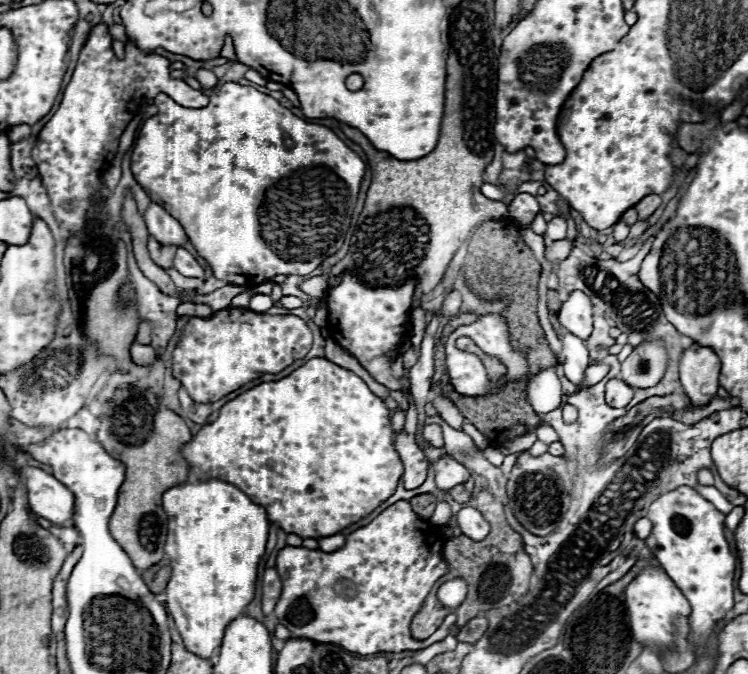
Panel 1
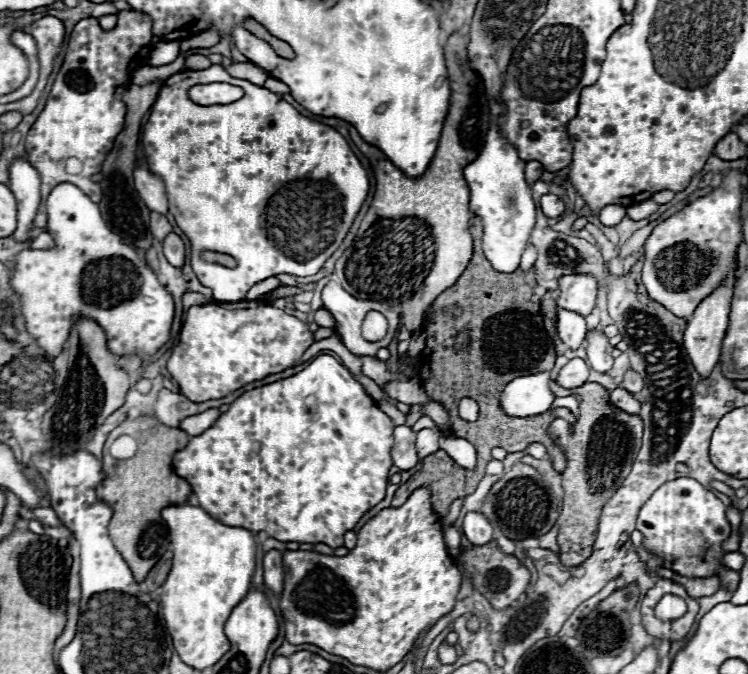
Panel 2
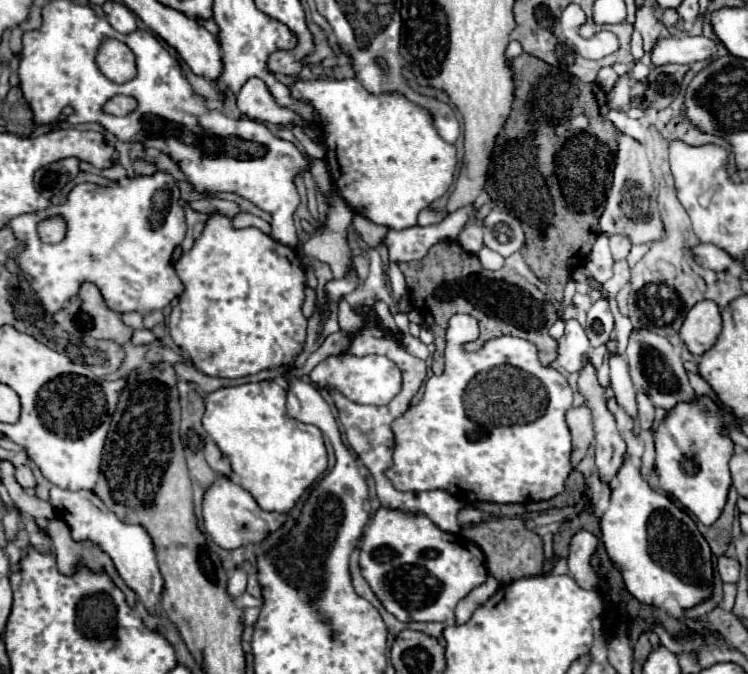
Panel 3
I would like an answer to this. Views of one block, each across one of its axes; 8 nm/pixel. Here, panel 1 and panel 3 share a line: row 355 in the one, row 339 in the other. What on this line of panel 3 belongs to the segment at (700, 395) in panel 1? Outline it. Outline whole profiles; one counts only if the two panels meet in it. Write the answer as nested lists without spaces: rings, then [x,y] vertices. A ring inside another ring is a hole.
[[[700,300],[690,308],[680,328],[680,338],[694,356],[700,356],[714,346],[720,328],[722,320],[718,304],[712,300]]]

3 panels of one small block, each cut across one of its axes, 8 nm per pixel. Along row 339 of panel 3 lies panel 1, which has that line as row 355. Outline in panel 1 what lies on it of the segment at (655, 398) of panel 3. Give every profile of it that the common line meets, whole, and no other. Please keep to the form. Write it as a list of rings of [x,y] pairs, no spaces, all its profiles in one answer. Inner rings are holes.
[[[642,342],[622,362],[620,380],[632,388],[656,386],[666,370],[666,348],[662,342]]]

